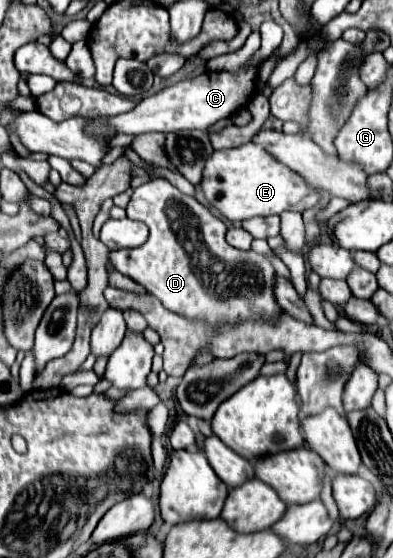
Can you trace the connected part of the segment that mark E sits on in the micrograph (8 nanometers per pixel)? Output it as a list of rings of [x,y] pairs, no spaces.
[[[242,144],[230,150],[214,150],[202,170],[200,188],[204,198],[228,220],[248,220],[254,216],[272,216],[284,210],[304,212],[316,206],[320,196],[302,176],[280,164],[260,144]]]

